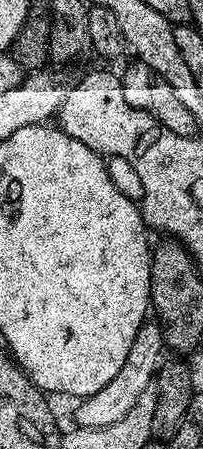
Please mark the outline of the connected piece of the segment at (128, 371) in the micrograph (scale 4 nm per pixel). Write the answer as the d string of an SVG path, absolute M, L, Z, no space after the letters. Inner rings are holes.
M148 320L137 332L133 340L133 348L129 348L129 356L125 356L125 364L121 364L121 372L101 388L101 392L93 392L93 396L82 399L75 410L76 427L85 430L100 430L109 424L117 424L133 404L137 404L141 392L152 386L156 379L156 371L165 358L165 343L163 340L163 328L158 321Z

